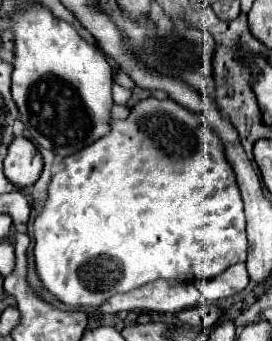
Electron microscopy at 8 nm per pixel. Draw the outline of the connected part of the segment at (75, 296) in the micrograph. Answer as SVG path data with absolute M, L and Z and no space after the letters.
M148 97L138 101L130 117L124 121L112 121L112 129L102 139L84 147L82 151L64 159L64 169L52 177L48 199L44 203L42 213L34 221L34 257L36 269L42 283L52 291L56 299L68 305L68 309L98 309L106 299L116 293L128 293L140 285L146 285L154 279L178 279L178 281L208 281L224 273L230 265L246 259L246 217L242 195L236 183L236 173L224 155L222 139L202 121L202 117L194 111L188 111L174 103L172 99L156 99Z

